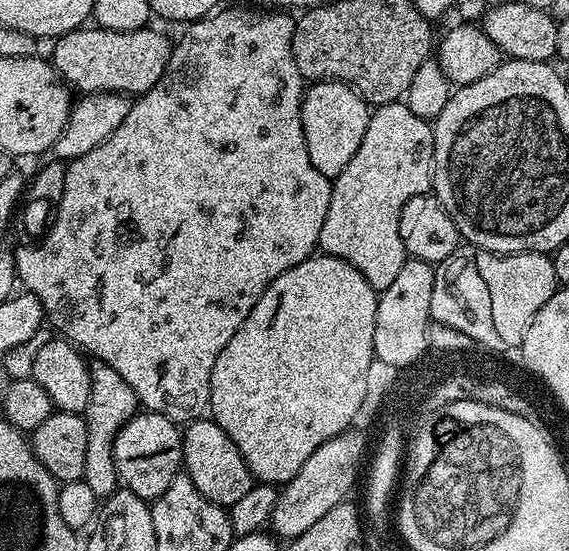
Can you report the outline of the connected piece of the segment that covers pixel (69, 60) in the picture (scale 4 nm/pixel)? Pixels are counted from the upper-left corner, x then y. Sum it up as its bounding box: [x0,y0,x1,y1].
[51,27,173,95]

